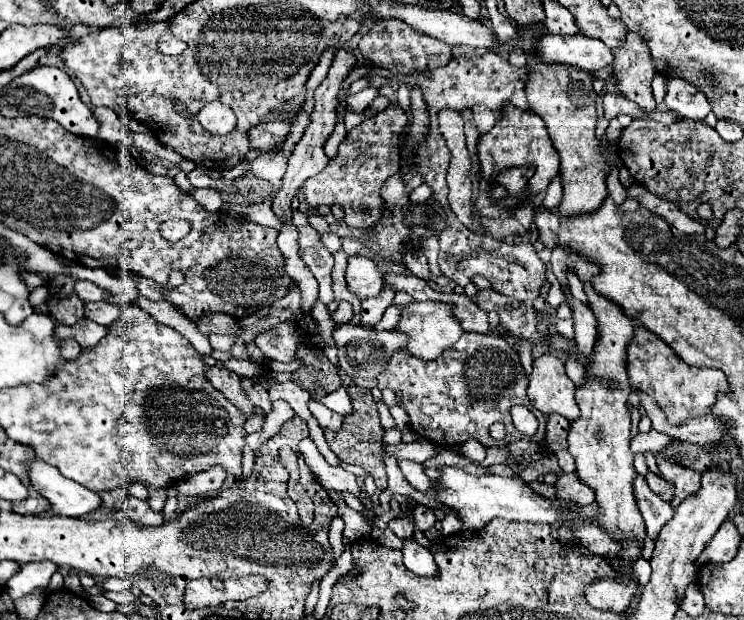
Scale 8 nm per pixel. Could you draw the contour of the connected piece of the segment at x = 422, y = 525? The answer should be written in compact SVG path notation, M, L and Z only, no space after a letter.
M416 505L414 509L414 523L416 523L416 529L420 531L428 531L434 527L434 513L430 507L426 505Z

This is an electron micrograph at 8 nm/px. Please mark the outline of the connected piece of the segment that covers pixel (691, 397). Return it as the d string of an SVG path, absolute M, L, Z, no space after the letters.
M636 327L634 337L628 343L626 371L630 385L654 397L662 411L668 415L670 423L682 423L690 417L710 413L716 395L728 391L728 381L720 369L702 369L686 365L658 335L650 333L644 327Z

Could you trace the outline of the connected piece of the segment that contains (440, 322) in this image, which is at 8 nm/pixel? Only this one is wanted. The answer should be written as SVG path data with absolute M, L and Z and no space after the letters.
M418 301L402 309L400 321L396 323L394 329L408 335L408 341L406 345L400 347L400 351L414 357L422 357L424 361L432 361L438 355L442 355L442 351L450 343L456 343L462 333L462 329L458 327L458 323L454 323L454 317L450 315L450 311L446 311L446 307L442 307L440 303L418 303Z

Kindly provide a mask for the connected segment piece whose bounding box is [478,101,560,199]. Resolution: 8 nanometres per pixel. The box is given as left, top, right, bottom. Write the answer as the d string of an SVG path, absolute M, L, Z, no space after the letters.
M510 101L502 105L502 119L484 135L480 135L478 141L478 159L482 167L482 181L486 183L486 191L492 199L506 197L506 189L502 185L492 185L494 177L504 169L512 165L534 165L536 173L528 181L530 195L542 193L548 189L550 181L560 171L560 157L558 151L554 151L554 145L550 143L550 137L546 135L546 127L542 119L532 109L518 109Z

